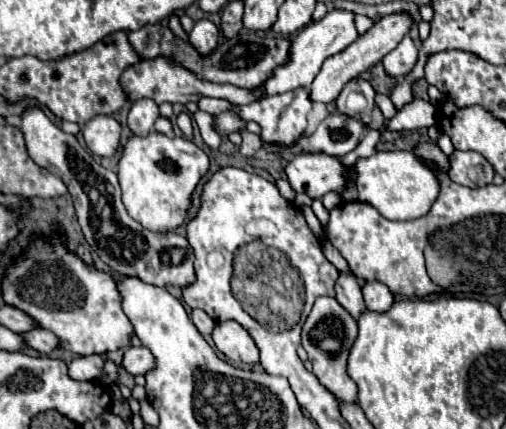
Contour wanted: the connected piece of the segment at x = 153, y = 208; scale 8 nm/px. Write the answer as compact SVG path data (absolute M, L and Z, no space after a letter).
M151 131L147 137L131 135L127 139L117 169L123 205L129 215L151 231L173 231L185 219L191 193L201 175L209 169L209 157L185 137L167 137Z

